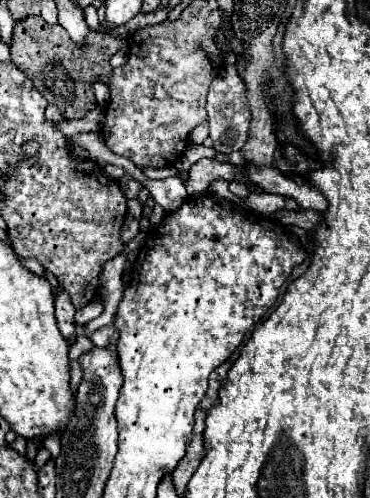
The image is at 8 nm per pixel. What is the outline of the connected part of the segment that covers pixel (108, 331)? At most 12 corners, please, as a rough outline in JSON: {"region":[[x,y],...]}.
{"region":[[105,325],[91,335],[95,347],[115,345],[119,331],[115,325]]}

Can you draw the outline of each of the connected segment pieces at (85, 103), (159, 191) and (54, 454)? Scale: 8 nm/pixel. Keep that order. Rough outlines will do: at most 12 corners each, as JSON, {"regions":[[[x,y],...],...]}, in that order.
{"regions":[[[41,15],[15,21],[11,61],[79,119],[97,107],[125,43],[89,29],[77,45]],[[145,177],[141,183],[167,213],[187,201],[179,177],[161,181]],[[52,434],[43,442],[55,461],[60,453],[60,435]]]}

